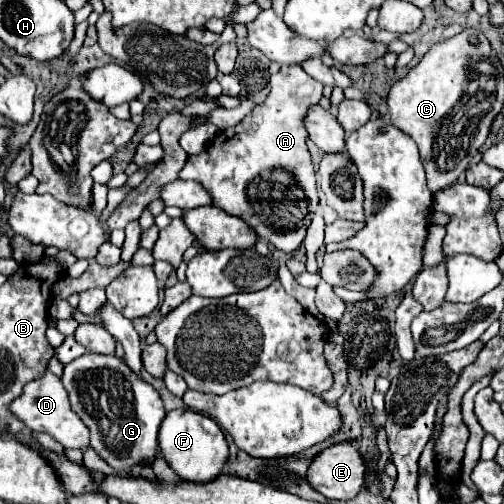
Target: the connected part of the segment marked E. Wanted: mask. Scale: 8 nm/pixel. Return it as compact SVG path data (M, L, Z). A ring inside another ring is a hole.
M354 443L332 445L312 461L308 481L328 499L354 499L366 481L364 455Z

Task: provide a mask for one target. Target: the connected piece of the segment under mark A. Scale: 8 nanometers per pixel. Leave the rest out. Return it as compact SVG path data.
M282 65L280 71L270 77L270 87L270 95L262 105L254 107L238 125L224 129L222 137L218 137L206 151L188 157L188 163L180 171L180 179L192 179L204 185L216 207L244 219L248 225L256 227L258 237L266 239L276 249L290 253L304 241L306 229L318 207L316 173L306 147L308 131L302 125L302 117L306 115L308 107L320 101L322 83L304 73L300 65Z

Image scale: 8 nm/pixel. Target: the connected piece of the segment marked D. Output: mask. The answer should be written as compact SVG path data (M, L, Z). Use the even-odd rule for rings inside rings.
M44 371L42 377L30 381L24 387L24 393L12 401L10 411L14 415L18 415L20 421L24 421L24 425L30 431L42 431L52 435L58 443L62 443L64 447L70 449L88 449L90 447L90 429L82 423L82 419L72 411L70 403L68 403L68 395L60 383L60 377L56 377L52 371Z

